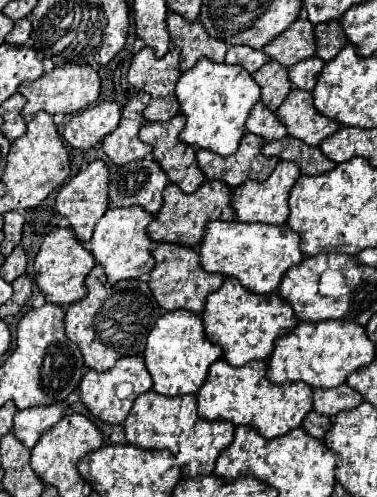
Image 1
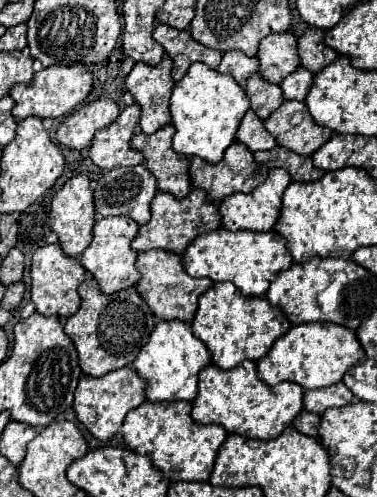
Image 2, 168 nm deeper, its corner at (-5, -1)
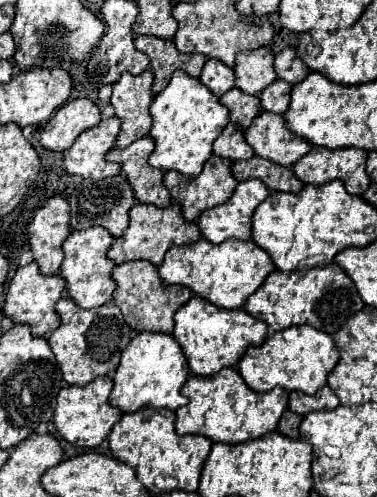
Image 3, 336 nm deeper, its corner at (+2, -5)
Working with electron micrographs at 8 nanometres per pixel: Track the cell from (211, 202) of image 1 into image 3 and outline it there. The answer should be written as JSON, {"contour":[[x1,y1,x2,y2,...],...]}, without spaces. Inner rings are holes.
{"contour":[[136,203,128,215,130,215,128,229,124,231,124,235,114,239,112,247,108,249,108,259,112,259,116,265,122,265,126,261,134,261,134,259,146,259,158,267,162,263,166,251,172,245,190,245,200,239,200,231,198,231,196,223,186,223,182,219,182,211,180,211,178,203,172,203,166,209]]}

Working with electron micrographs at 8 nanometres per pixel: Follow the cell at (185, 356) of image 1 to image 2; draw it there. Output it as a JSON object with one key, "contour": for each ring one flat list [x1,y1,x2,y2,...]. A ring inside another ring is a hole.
{"contour":[[161,321,151,337,149,343,139,351,133,367,135,371,147,381,145,395,149,401,193,401,197,395,199,373,203,367,211,365,211,355,203,341,199,341,189,323,177,321]]}

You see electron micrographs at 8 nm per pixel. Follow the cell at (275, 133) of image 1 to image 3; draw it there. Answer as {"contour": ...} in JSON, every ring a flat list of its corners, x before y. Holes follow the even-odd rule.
{"contour":[[228,123,224,127,224,131,218,135,218,139,212,147,212,153,220,155,220,157,226,157,230,161,254,157,252,147,248,147,248,143,244,141,244,135,238,131,238,127,234,123]]}

